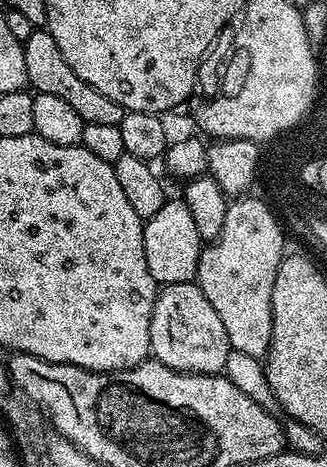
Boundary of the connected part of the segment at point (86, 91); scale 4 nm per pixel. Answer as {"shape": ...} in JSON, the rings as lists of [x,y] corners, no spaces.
{"shape":[[[47,30],[32,31],[30,38],[26,38],[22,43],[26,54],[26,78],[36,92],[54,94],[58,98],[63,98],[81,116],[85,124],[98,122],[102,126],[120,125],[126,111],[124,107],[114,102],[114,98],[106,98],[102,90],[94,90],[90,82],[78,78],[70,62],[62,58],[62,50],[58,50],[58,42],[54,42],[54,38]]]}

